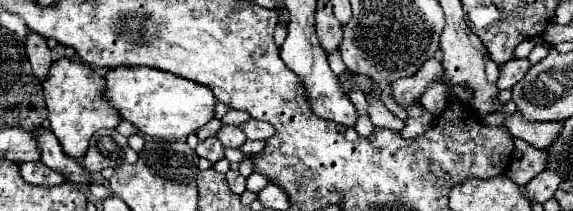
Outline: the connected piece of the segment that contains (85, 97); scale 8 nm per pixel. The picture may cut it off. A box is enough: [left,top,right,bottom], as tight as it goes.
[42,59,122,159]

